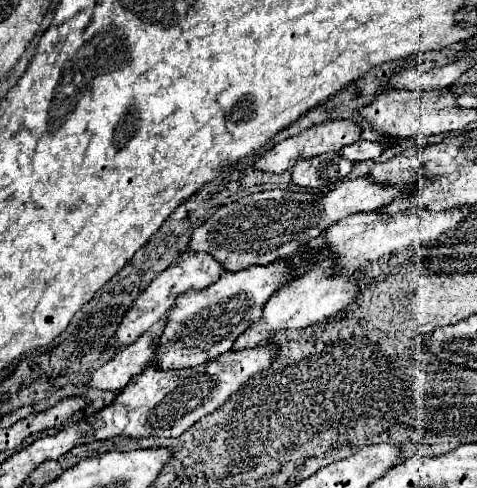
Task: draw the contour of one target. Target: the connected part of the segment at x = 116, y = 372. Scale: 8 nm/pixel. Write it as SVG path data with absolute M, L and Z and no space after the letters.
M158 320L134 344L120 350L118 354L114 354L112 360L108 360L102 368L98 368L86 380L86 386L96 390L108 390L108 392L122 390L128 384L128 380L136 372L142 372L144 366L148 366L148 360L152 360L156 352L156 340L160 340L162 330L164 330L164 320Z

